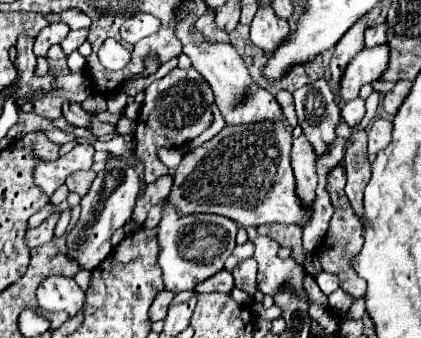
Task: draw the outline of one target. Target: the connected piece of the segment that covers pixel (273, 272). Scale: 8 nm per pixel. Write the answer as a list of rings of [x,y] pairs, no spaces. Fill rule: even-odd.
[[[248,227],[246,233],[248,233],[248,239],[256,247],[254,259],[258,261],[258,285],[260,285],[260,291],[262,293],[264,291],[274,293],[284,281],[290,279],[292,285],[296,285],[296,289],[300,289],[300,297],[304,297],[308,301],[306,293],[304,293],[304,287],[302,287],[304,267],[298,265],[292,257],[280,259],[278,257],[280,245],[270,237],[258,235],[256,227]]]

